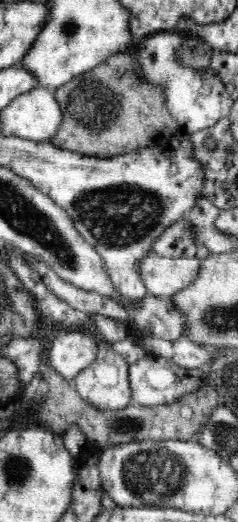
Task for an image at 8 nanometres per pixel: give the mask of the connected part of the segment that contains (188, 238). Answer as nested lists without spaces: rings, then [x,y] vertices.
[[[183,219],[167,227],[151,247],[161,257],[168,258],[195,258],[197,248],[193,241],[193,228],[189,226],[189,220]]]

